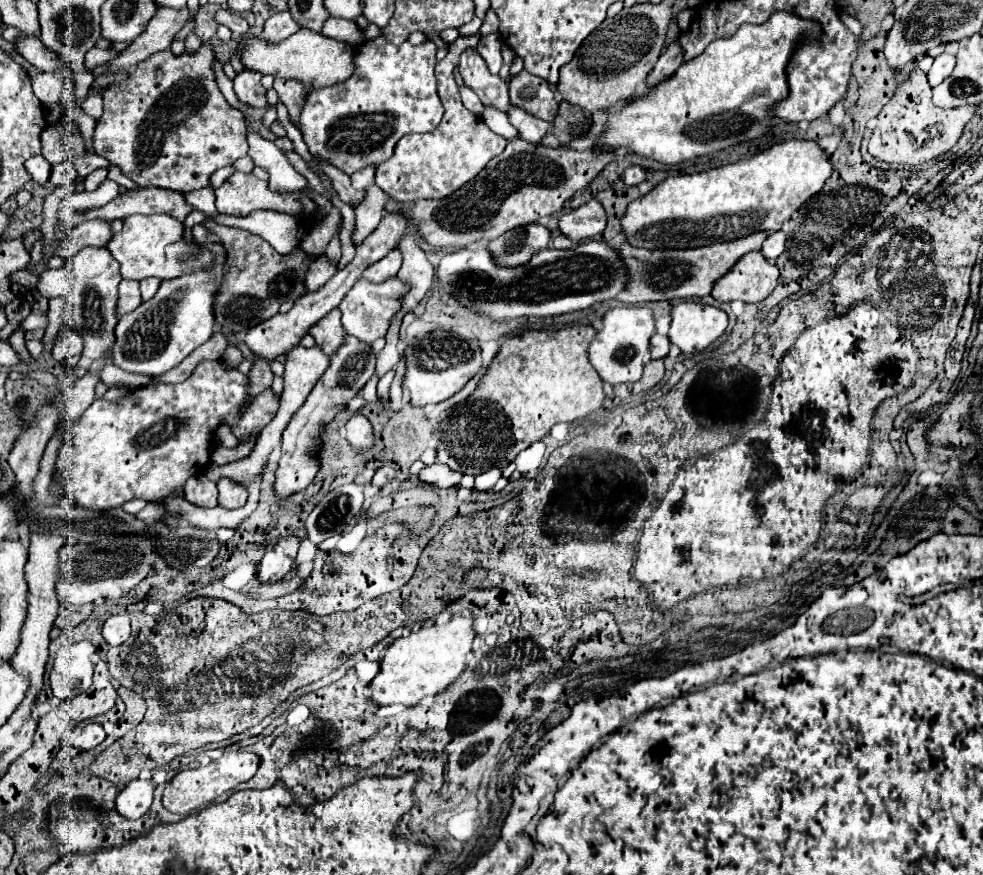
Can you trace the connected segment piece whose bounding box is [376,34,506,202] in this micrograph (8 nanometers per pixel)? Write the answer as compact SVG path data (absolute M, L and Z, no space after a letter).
M480 34L472 36L460 36L450 46L450 52L442 62L436 66L436 80L438 80L438 96L444 104L444 118L440 126L434 132L428 134L408 134L404 136L396 148L390 160L382 162L376 168L376 184L396 202L410 202L410 200L422 200L422 198L444 198L458 188L462 188L466 182L470 182L494 156L502 154L506 140L492 132L482 118L468 112L460 100L458 84L454 78L454 68L458 66L460 52L476 46L480 40Z

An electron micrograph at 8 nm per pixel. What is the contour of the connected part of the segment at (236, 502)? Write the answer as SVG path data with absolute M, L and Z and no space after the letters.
M220 480L218 482L218 504L222 508L234 510L234 508L242 508L248 500L248 492L244 486L232 482L232 480Z

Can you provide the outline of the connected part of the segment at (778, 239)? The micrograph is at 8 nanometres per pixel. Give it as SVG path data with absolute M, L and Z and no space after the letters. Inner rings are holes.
M774 232L774 234L770 234L768 238L766 238L766 242L764 242L764 246L762 246L762 254L770 260L770 262L774 262L782 252L784 252L784 246L786 244L786 236L784 236L784 232Z

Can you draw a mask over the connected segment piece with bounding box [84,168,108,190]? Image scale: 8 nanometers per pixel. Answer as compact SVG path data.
M104 168L94 170L92 174L86 176L86 180L84 180L84 188L86 188L86 190L94 190L94 188L96 188L104 178L106 178L106 174L108 174L108 172L106 172Z

